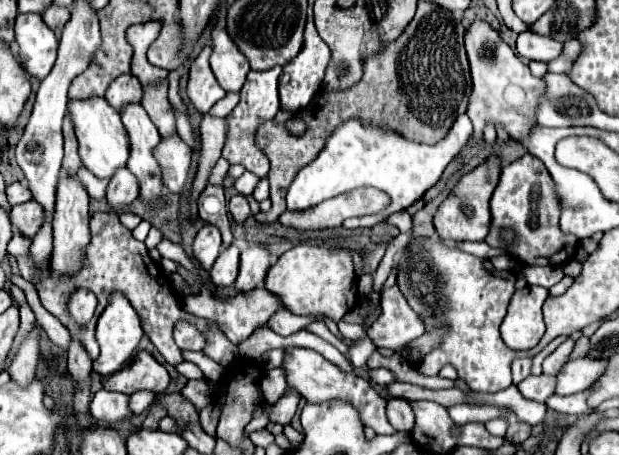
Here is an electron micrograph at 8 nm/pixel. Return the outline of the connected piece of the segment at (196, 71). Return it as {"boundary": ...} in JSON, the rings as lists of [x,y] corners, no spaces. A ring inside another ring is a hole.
{"boundary":[[[205,45],[205,49],[199,53],[199,57],[191,63],[191,69],[189,69],[187,93],[195,109],[201,113],[207,113],[219,99],[225,97],[225,91],[219,87],[209,65],[211,51],[213,51],[211,45]]]}

